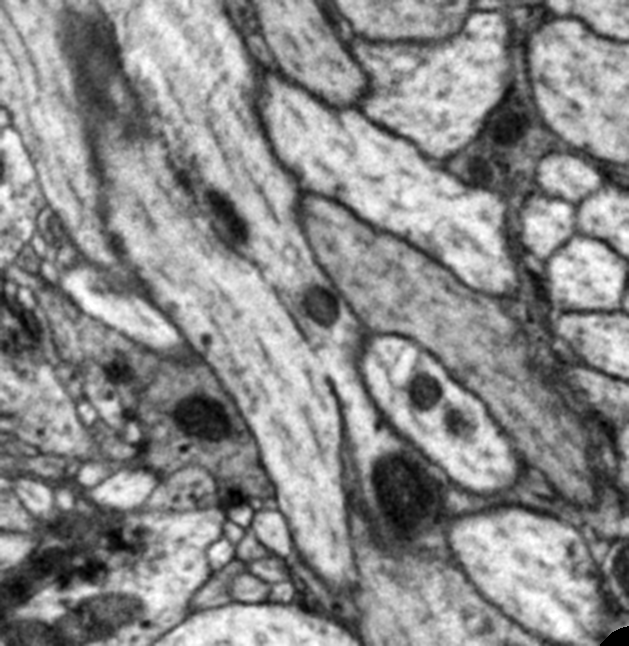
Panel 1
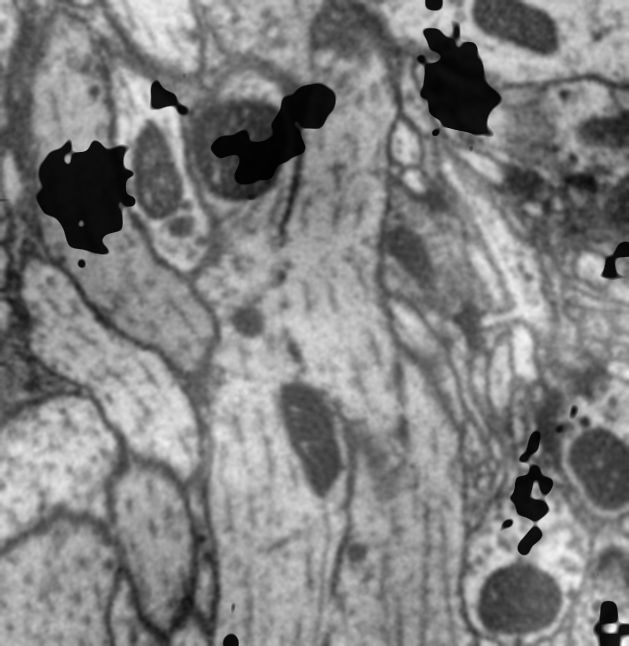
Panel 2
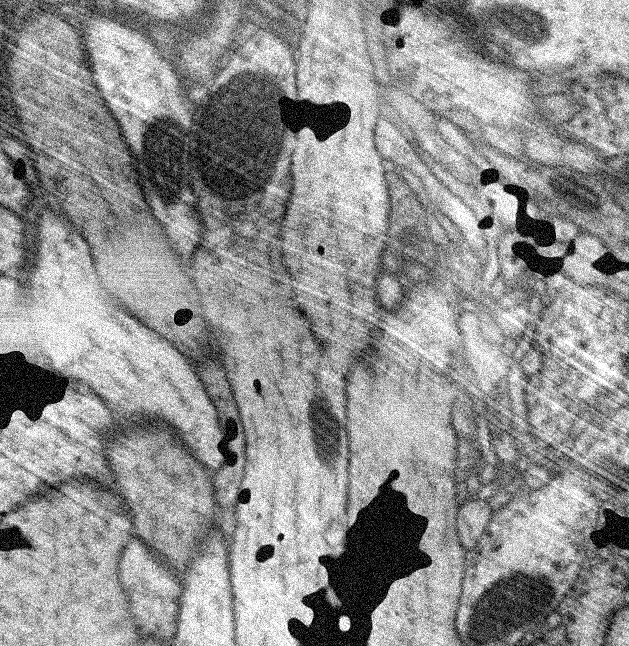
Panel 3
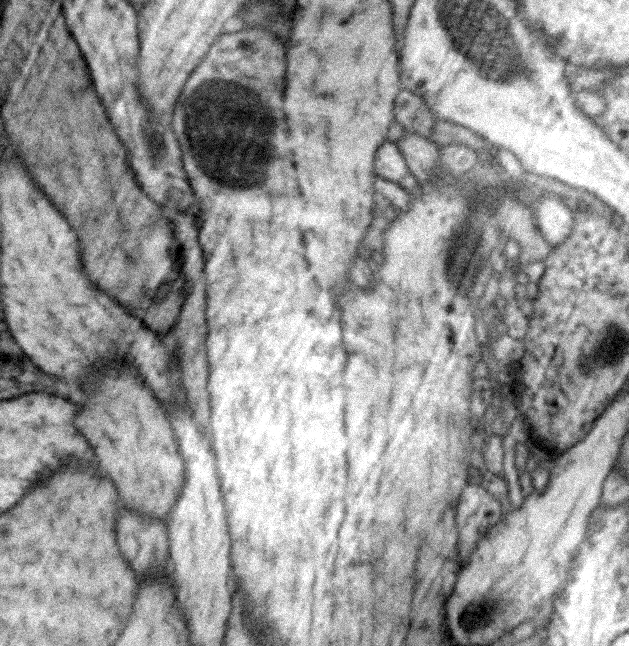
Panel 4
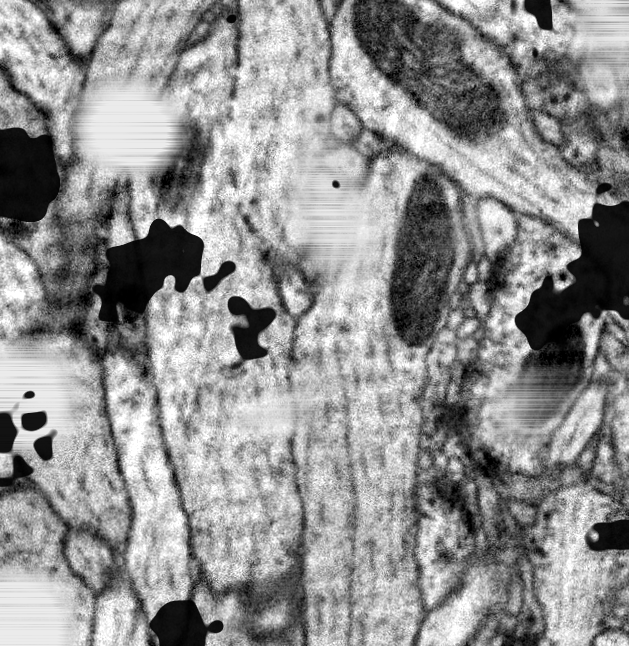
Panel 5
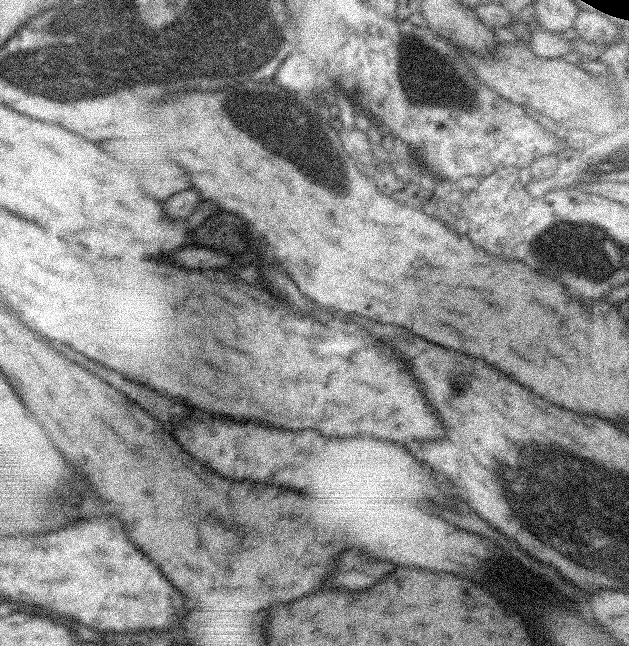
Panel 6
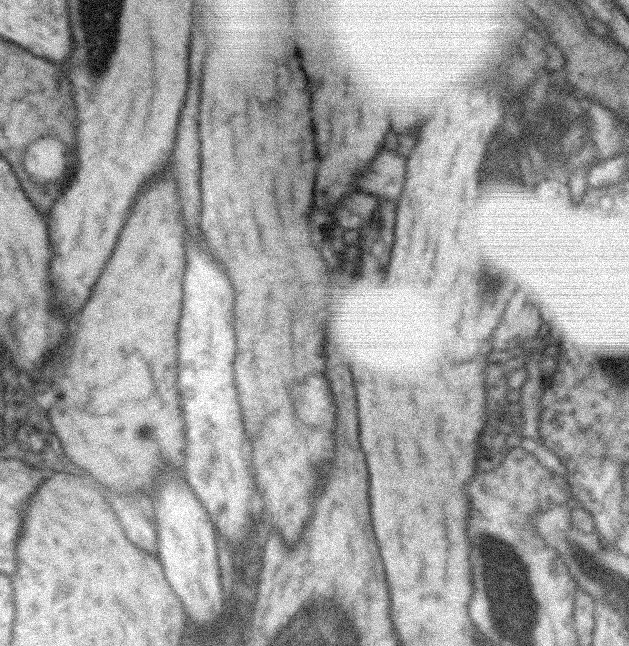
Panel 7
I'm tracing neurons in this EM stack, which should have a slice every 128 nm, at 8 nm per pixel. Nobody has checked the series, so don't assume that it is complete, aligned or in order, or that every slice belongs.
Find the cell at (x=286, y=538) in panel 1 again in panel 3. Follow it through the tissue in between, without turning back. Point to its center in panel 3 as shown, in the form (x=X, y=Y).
(x=390, y=143)

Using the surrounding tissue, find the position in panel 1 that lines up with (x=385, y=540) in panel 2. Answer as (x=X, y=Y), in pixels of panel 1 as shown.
(x=118, y=157)

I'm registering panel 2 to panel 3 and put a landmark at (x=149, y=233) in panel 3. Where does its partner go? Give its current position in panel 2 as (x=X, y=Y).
(x=134, y=240)

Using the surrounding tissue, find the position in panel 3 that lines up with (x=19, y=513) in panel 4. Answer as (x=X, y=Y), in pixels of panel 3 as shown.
(x=15, y=509)

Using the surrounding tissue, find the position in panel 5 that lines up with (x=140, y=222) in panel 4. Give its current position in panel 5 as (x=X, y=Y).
(x=93, y=262)

